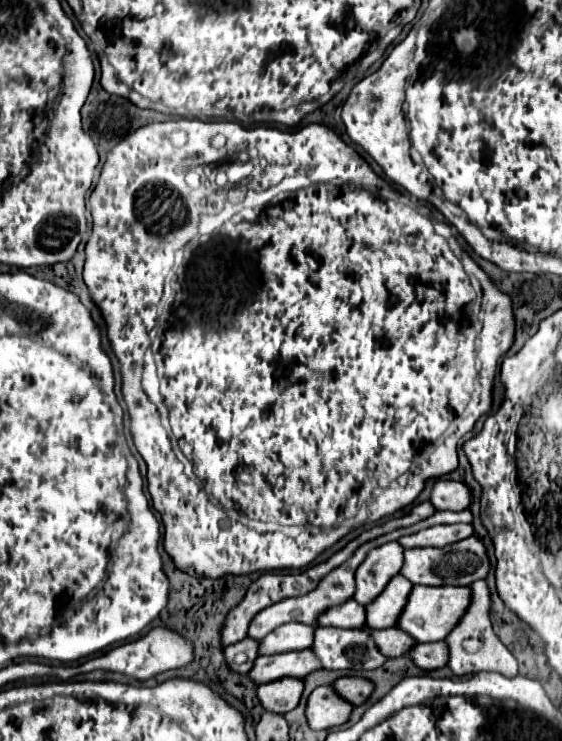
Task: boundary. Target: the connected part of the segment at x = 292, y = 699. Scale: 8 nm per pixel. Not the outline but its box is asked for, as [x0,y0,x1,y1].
[257,677,303,713]

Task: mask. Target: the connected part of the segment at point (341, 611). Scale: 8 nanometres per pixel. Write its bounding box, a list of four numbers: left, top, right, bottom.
[319,601,367,629]

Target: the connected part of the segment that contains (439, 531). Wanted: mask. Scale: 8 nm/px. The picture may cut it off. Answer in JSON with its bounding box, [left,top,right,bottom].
[399,525,473,549]

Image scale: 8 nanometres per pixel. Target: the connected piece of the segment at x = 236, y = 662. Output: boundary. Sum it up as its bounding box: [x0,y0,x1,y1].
[225,637,259,673]

